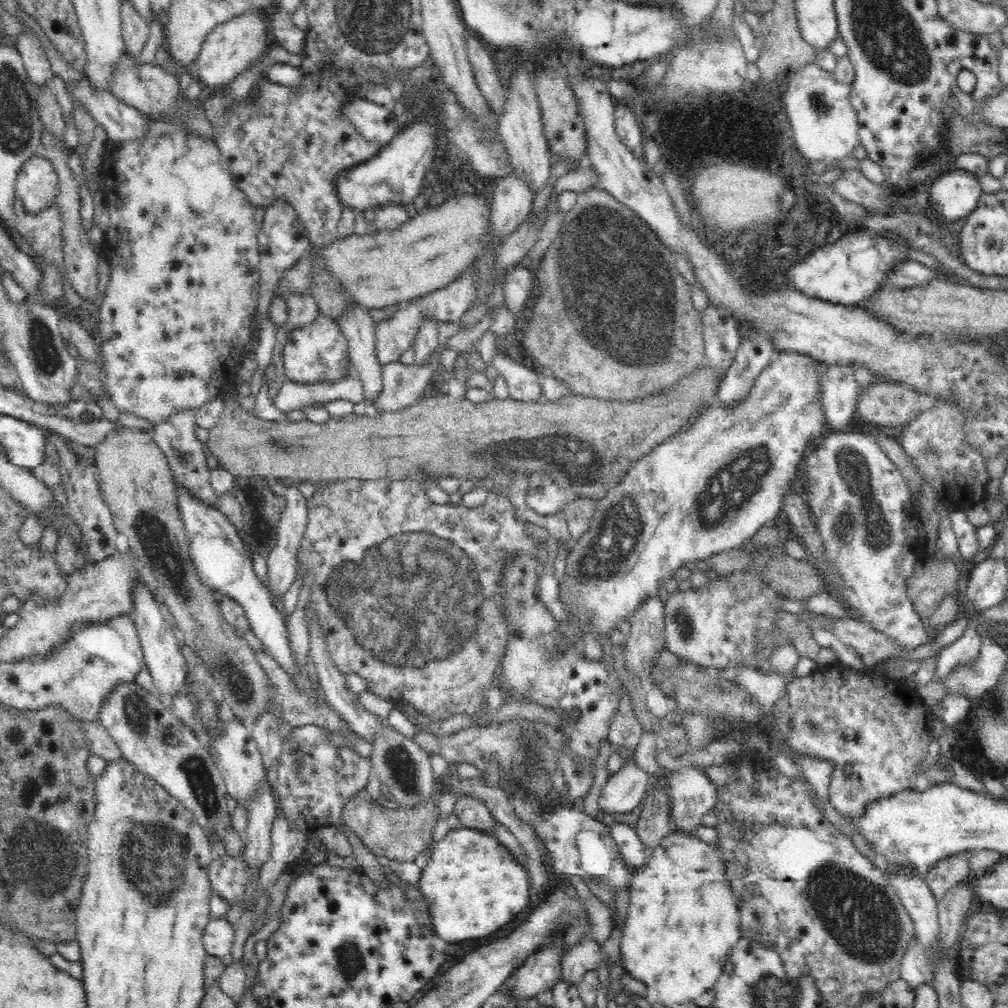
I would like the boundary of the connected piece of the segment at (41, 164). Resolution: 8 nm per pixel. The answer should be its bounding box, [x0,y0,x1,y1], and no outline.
[14,151,59,214]

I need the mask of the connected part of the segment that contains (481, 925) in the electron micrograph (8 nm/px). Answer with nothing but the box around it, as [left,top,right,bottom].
[419,828,531,943]

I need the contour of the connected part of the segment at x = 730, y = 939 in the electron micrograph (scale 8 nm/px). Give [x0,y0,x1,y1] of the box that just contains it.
[621,829,743,1006]

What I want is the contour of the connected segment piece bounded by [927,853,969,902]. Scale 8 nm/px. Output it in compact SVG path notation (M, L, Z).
M968 853L956 854L942 858L942 862L936 864L936 878L927 884L936 902L940 902L951 888L968 875L968 858Z

